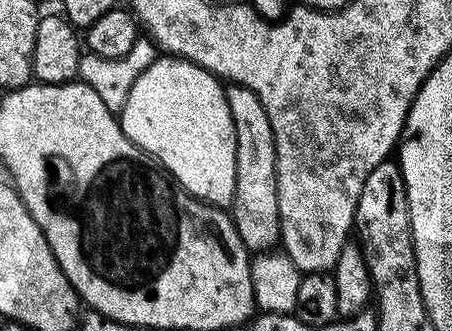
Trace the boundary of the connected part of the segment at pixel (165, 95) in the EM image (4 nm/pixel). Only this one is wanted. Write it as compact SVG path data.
M156 57L133 81L129 97L118 112L119 127L139 150L154 157L176 184L203 175L202 198L211 205L227 205L235 197L235 122L229 113L224 84L204 67L178 57Z

